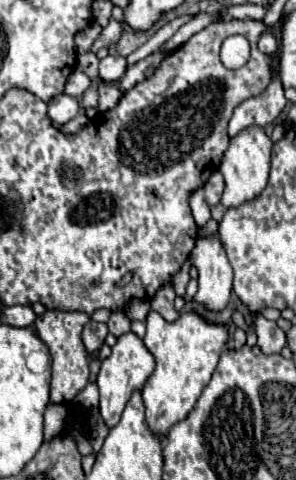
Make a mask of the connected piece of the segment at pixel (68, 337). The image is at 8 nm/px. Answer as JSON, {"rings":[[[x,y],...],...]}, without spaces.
{"rings":[[[46,310],[36,318],[34,330],[40,340],[48,346],[52,356],[52,384],[50,384],[50,402],[52,404],[68,404],[74,396],[88,384],[88,354],[82,344],[82,328],[90,320],[88,314],[82,312],[62,312],[62,310]]]}

